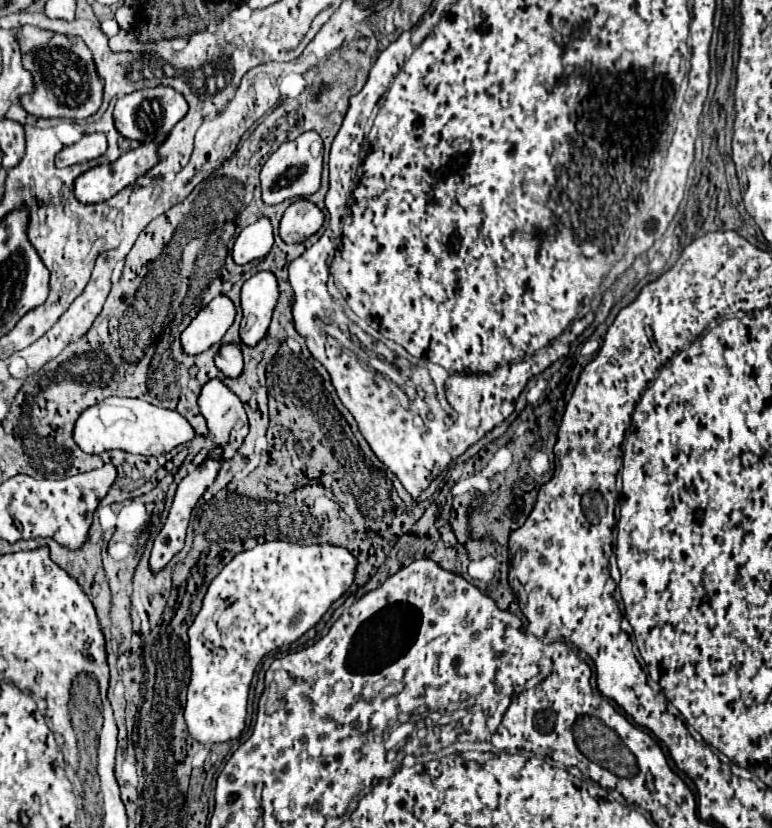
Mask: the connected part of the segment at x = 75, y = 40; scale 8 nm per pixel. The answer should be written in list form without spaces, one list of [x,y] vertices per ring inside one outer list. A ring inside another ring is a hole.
[[[22,25],[16,31],[22,51],[22,65],[32,73],[34,91],[20,97],[20,105],[36,117],[86,119],[102,105],[102,79],[96,73],[90,49],[80,37],[60,35],[34,25]]]

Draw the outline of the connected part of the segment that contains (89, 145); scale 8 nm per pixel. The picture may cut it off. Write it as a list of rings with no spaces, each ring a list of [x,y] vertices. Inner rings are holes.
[[[104,133],[84,135],[80,141],[76,141],[74,145],[64,147],[56,155],[56,165],[58,167],[68,167],[68,165],[74,165],[74,163],[96,159],[106,151],[106,147],[108,145],[106,145],[106,135]]]

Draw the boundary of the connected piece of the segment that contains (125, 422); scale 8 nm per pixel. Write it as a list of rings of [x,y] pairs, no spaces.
[[[108,397],[106,401],[86,409],[74,427],[74,441],[84,453],[104,453],[110,449],[122,449],[138,455],[164,455],[174,447],[194,439],[192,425],[172,409],[162,409],[142,399]]]

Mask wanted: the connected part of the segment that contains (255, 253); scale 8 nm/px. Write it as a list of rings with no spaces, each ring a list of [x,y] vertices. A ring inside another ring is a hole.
[[[260,217],[256,223],[242,229],[242,233],[234,243],[232,257],[238,265],[250,263],[254,259],[262,259],[272,249],[272,243],[274,243],[274,233],[270,219]]]

